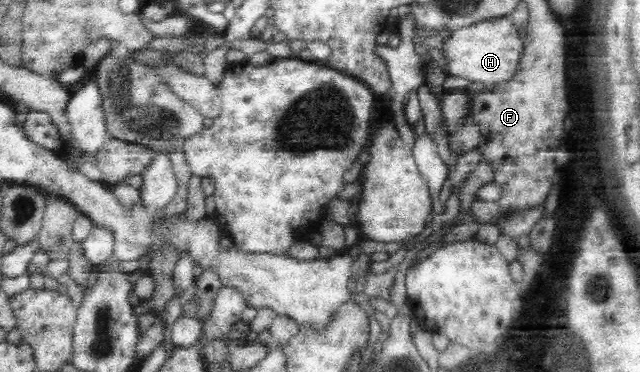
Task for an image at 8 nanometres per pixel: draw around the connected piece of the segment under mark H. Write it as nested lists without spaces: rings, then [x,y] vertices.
[[[504,16],[452,30],[451,35],[442,41],[442,52],[450,75],[469,79],[473,87],[496,85],[512,79],[516,73],[520,55],[524,51],[522,39],[523,35],[512,24],[512,18]]]

